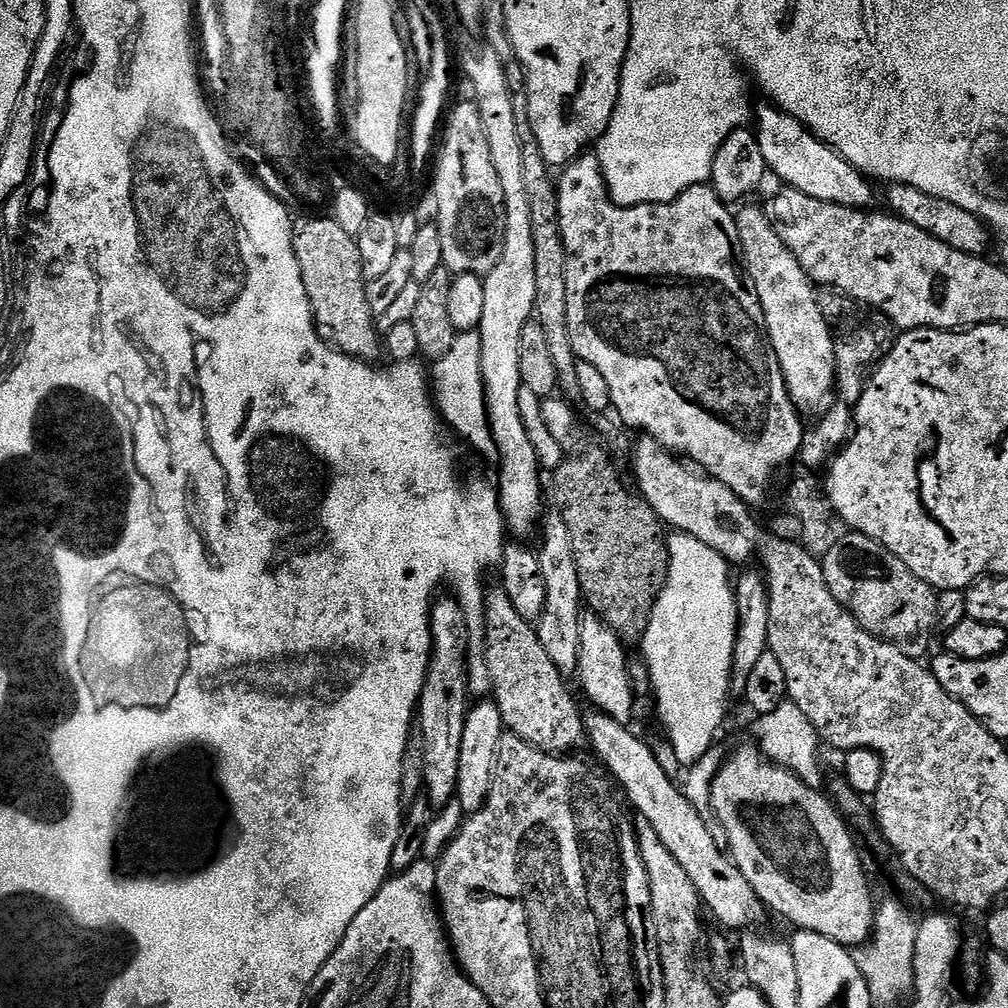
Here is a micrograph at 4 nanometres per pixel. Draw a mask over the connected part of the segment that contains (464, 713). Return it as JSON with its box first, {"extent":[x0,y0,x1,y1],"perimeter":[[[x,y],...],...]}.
{"extent":[418,598,470,800],"perimeter":[[[455,598],[449,600],[437,599],[432,605],[432,661],[428,663],[428,673],[424,689],[418,701],[418,732],[424,739],[424,788],[427,799],[452,800],[458,786],[458,762],[462,758],[462,730],[466,726],[470,699],[468,700],[468,668],[464,665],[464,655],[468,652],[468,632],[470,626],[464,620],[464,611],[460,608],[460,601]]]}

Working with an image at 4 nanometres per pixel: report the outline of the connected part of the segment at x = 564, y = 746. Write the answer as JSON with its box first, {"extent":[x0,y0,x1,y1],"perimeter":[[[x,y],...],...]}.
{"extent":[484,586,586,754],"perimeter":[[[503,586],[489,587],[484,598],[484,660],[488,663],[488,676],[492,679],[494,702],[502,714],[505,729],[511,735],[522,738],[527,744],[533,744],[538,750],[553,754],[572,754],[576,747],[586,740],[584,729],[584,715],[576,705],[572,692],[568,689],[569,681],[550,662],[542,642],[538,638],[533,621],[522,618],[518,610],[510,602]]]}

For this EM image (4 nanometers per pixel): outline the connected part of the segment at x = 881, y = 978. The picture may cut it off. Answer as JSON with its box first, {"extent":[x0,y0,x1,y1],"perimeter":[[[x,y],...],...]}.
{"extent":[858,900,917,1005],"perimeter":[[[896,900],[881,903],[876,909],[876,923],[867,944],[859,953],[858,963],[868,983],[868,989],[877,1005],[892,1004],[903,992],[913,991],[912,966],[917,917],[912,917]]]}

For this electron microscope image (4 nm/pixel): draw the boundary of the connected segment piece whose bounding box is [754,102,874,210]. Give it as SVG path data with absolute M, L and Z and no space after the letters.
M764 102L764 105L757 107L754 112L754 131L758 138L758 146L762 146L762 158L766 158L766 166L769 173L781 180L781 185L798 190L810 198L818 198L818 202L830 202L847 208L858 208L868 210L873 207L872 187L873 181L865 173L860 172L853 164L846 162L828 144L819 140L805 124L798 122L789 112L782 111L771 102Z

